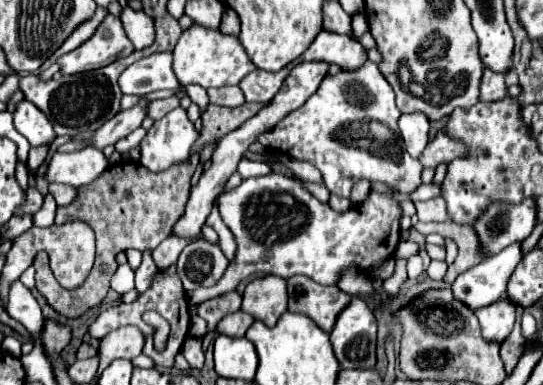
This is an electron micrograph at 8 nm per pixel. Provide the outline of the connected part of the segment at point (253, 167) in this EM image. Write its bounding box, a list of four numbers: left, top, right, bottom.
[238,159,270,179]

